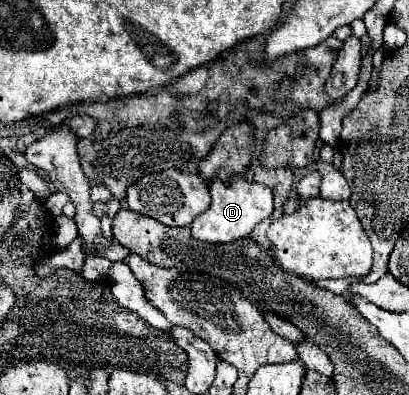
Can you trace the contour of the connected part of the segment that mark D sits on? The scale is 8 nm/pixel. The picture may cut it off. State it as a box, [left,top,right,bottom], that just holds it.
[191,177,273,243]

